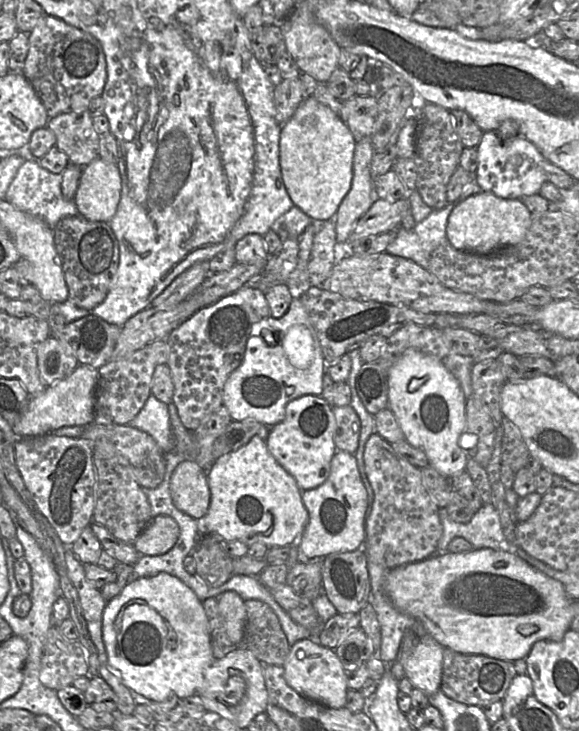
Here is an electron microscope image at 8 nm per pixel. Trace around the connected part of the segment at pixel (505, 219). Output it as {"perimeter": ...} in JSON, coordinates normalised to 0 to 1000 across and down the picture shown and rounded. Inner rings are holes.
{"perimeter":[[[832,261],[786,280],[775,294],[770,317],[784,339],[839,349],[902,331],[915,306],[917,293],[898,272],[870,272]]]}

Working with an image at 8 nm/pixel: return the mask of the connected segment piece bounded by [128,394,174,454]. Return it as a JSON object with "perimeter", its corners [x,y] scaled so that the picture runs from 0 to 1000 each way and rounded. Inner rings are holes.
{"perimeter":[[[266,540],[256,543],[245,560],[221,581],[259,594],[283,621],[301,613],[290,553]]]}

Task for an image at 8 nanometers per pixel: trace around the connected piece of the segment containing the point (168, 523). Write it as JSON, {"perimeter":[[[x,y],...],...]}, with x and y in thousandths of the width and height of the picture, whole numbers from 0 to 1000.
{"perimeter":[[[273,705],[242,729],[231,748],[244,759],[280,759],[306,741],[307,715],[290,705]]]}

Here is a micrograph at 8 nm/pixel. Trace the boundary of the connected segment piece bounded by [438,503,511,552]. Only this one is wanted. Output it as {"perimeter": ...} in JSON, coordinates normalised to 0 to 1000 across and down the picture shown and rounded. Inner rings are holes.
{"perimeter":[[[850,688],[834,689],[807,715],[782,713],[770,695],[758,696],[765,729],[756,741],[758,754],[774,754],[775,743],[786,735],[798,735],[820,751],[848,750],[862,754],[883,754],[864,714],[860,699]]]}

